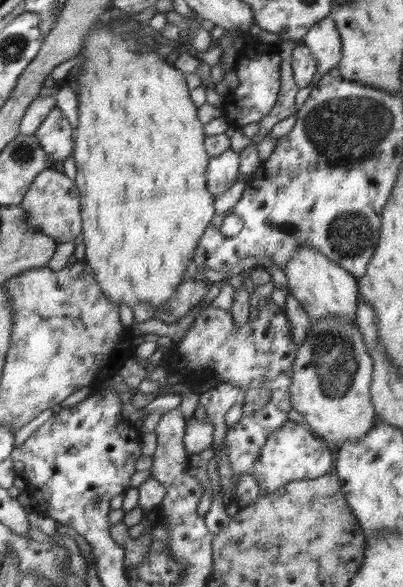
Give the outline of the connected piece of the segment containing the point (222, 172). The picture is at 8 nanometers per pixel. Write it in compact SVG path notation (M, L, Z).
M231 148L217 157L210 158L205 177L211 195L218 196L225 193L227 188L237 181L239 164L239 152Z

